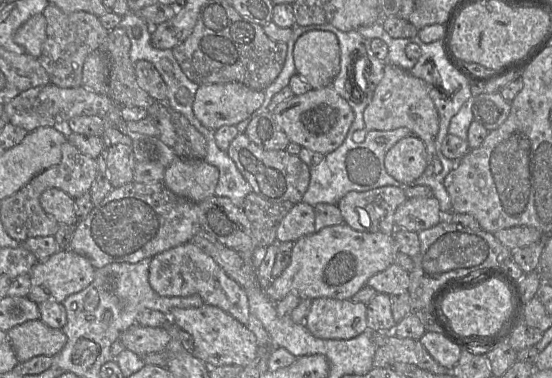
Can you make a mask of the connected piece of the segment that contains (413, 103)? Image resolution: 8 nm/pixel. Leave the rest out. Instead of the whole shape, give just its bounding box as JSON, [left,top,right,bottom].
[363,63,439,165]

